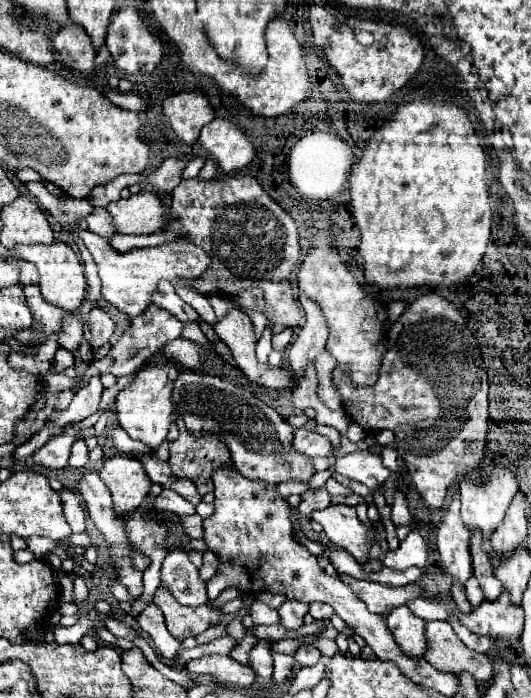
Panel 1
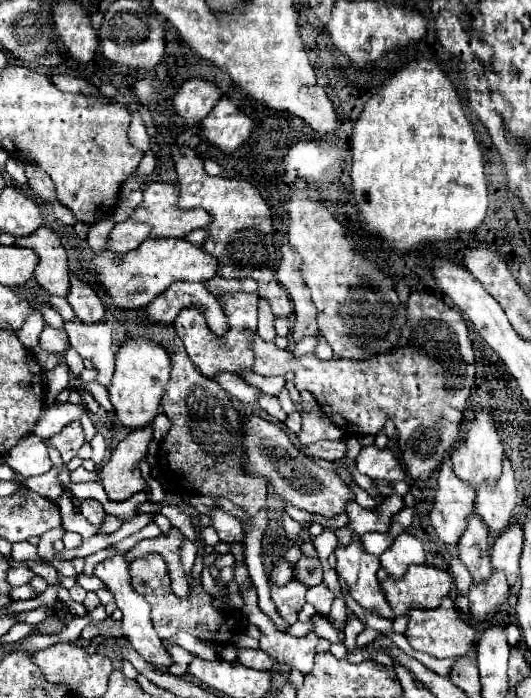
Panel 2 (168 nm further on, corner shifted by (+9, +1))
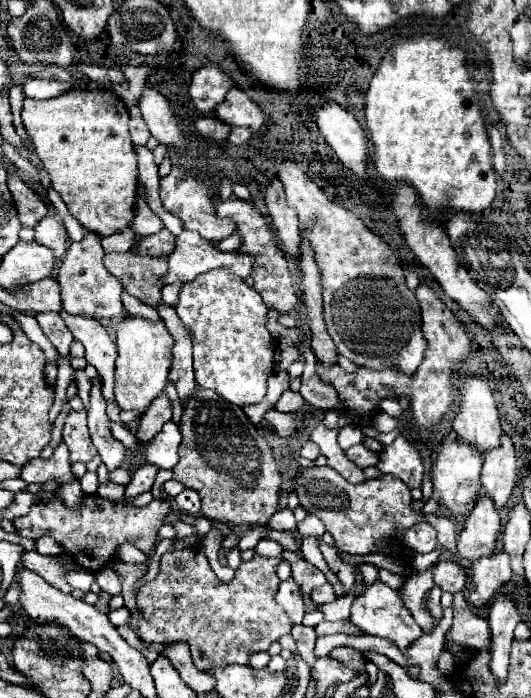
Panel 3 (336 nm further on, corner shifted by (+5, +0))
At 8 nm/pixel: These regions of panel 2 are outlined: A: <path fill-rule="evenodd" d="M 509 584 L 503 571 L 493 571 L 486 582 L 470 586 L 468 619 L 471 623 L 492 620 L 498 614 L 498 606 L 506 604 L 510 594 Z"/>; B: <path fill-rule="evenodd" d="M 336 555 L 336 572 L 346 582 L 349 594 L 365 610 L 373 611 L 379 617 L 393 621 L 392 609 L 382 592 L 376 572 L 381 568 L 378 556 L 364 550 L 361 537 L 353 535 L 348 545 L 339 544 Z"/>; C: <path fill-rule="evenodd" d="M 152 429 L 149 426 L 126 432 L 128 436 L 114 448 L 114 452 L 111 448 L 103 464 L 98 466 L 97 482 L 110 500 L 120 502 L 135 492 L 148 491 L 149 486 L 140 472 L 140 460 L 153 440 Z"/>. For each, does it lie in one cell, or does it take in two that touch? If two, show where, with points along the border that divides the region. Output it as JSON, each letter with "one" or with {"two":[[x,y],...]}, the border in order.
{"A":"one","B":"one","C":"one"}

